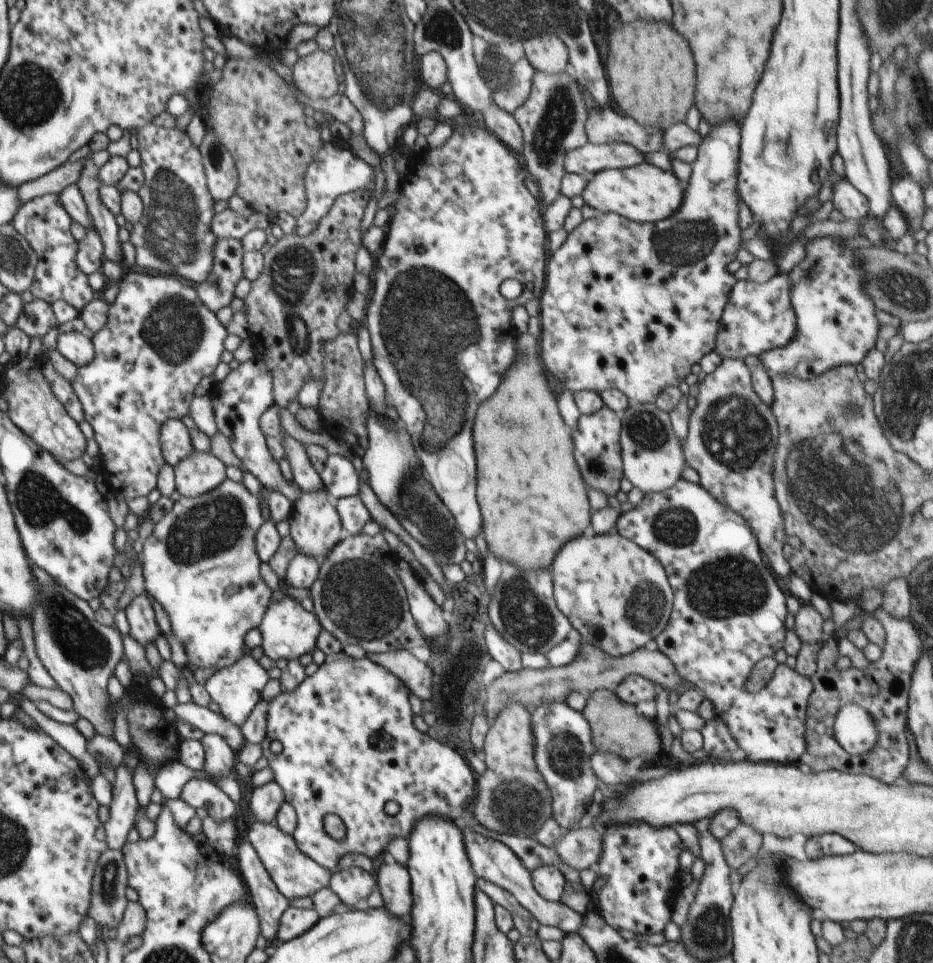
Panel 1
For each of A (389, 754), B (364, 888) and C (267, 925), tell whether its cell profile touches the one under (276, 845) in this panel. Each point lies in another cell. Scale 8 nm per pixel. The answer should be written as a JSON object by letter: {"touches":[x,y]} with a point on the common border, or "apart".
{"A":{"touches":[308,856]},"B":{"touches":[330,878]},"C":{"touches":[266,870]}}

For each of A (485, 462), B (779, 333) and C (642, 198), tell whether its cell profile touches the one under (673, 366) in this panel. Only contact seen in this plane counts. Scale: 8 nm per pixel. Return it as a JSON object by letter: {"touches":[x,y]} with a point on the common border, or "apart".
{"A":{"touches":[540,355]},"B":{"touches":[721,315]},"C":{"touches":[646,222]}}

